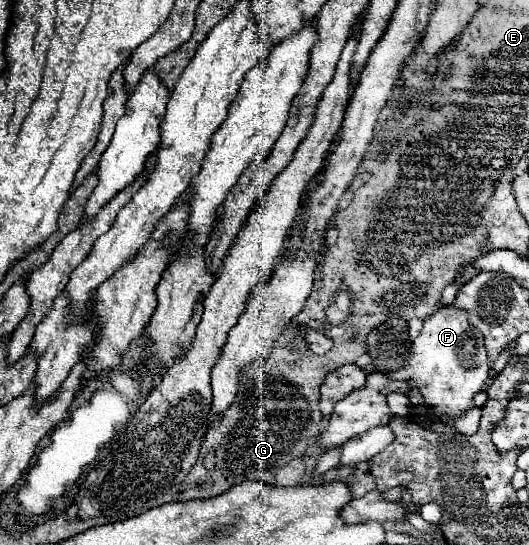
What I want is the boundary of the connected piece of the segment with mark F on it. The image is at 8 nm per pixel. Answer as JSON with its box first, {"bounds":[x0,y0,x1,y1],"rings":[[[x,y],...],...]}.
{"bounds":[387,304,489,418],"rings":[[[439,304],[423,322],[419,336],[413,342],[413,358],[403,368],[387,374],[391,380],[415,380],[425,404],[455,418],[463,410],[473,408],[473,396],[483,388],[489,378],[489,358],[481,332],[469,324],[469,316],[455,306]]]}

